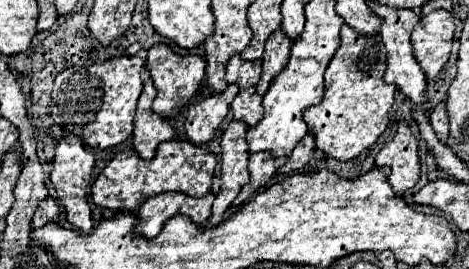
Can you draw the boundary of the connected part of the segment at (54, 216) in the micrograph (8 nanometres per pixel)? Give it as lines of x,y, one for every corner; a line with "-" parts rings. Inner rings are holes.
48,197
36,209
34,219
32,219
32,227
36,229
36,227
44,227
46,223
58,223
58,217
60,217
60,207
54,203
52,197

